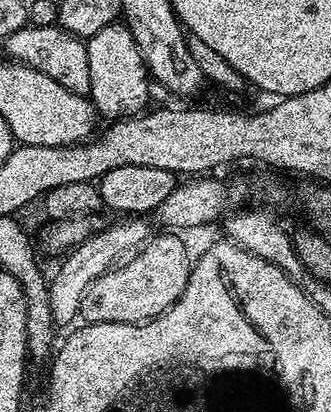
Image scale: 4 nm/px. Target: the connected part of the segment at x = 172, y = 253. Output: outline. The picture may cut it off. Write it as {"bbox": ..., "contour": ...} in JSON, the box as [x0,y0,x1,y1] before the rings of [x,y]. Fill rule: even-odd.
{"bbox":[80,231,193,325],"contour":[[[172,231],[161,234],[161,237],[153,236],[143,249],[109,269],[88,288],[80,304],[80,317],[85,322],[139,325],[141,321],[159,317],[172,307],[182,291],[186,291],[186,283],[192,274],[193,258],[188,258],[188,249],[180,238],[183,236]]]}

